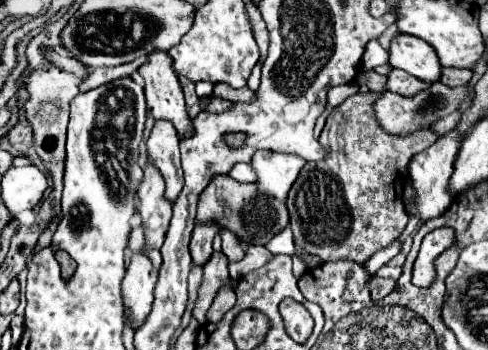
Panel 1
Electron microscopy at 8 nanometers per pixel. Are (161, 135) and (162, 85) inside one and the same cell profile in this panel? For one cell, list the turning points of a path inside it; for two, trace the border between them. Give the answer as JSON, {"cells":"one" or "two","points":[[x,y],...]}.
{"cells":"two","points":[[156,120],[165,120],[171,122],[172,126],[175,126],[175,129],[177,130],[180,142]]}

